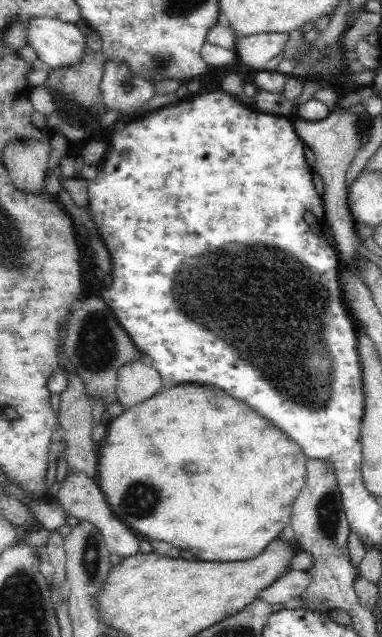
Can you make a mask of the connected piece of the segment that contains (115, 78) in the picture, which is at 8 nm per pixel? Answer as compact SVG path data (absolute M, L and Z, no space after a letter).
M112 60L105 61L99 89L106 108L116 109L130 118L155 95L154 83L133 76L128 65Z

